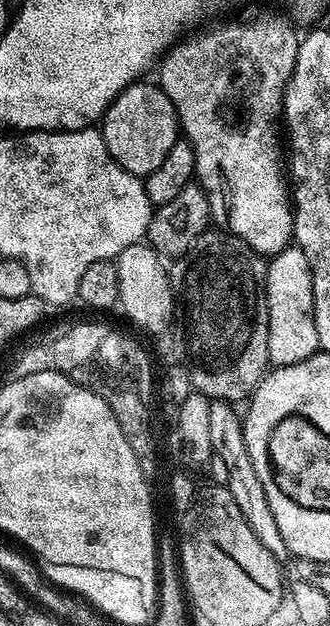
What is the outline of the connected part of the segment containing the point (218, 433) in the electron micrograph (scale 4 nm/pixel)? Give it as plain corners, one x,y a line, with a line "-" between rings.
227,402
212,403
209,410
210,441
214,455
225,462
229,470
229,482
226,488
231,491
241,514
245,514
245,522
249,522
249,530
257,534
257,542
269,550
276,560
283,562
289,553
285,546
285,538
281,538
281,529
277,527
277,518
273,518
273,509
269,506
269,498
265,495
265,486
261,486
261,478
257,478
257,470
253,470
253,458
249,458
249,450
245,446
243,421
240,413
234,412
232,405

